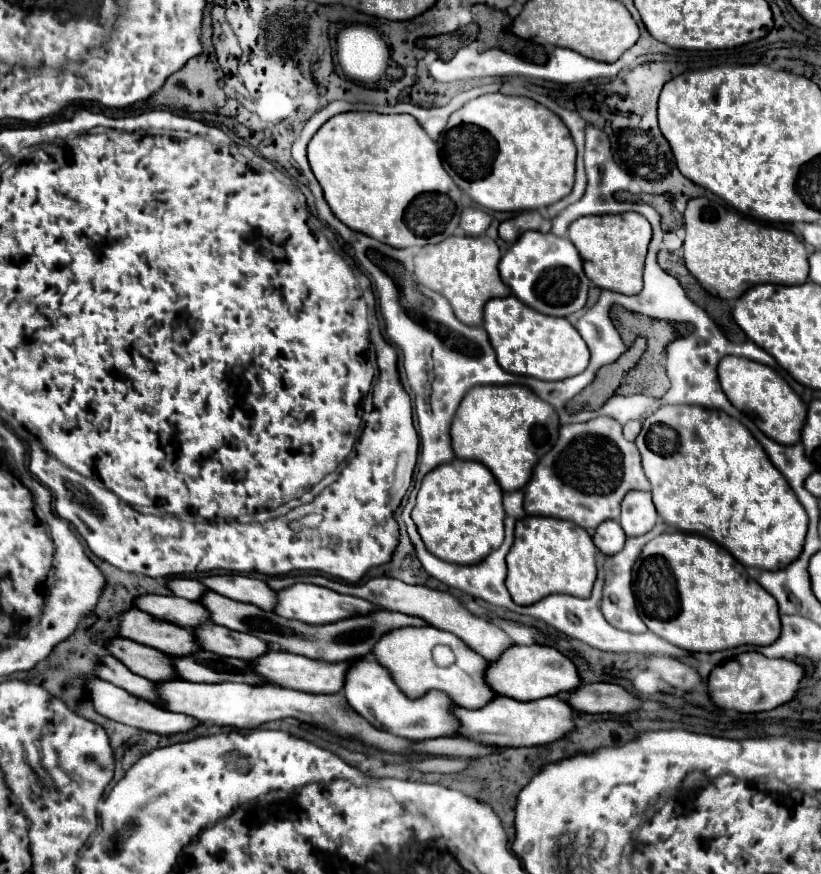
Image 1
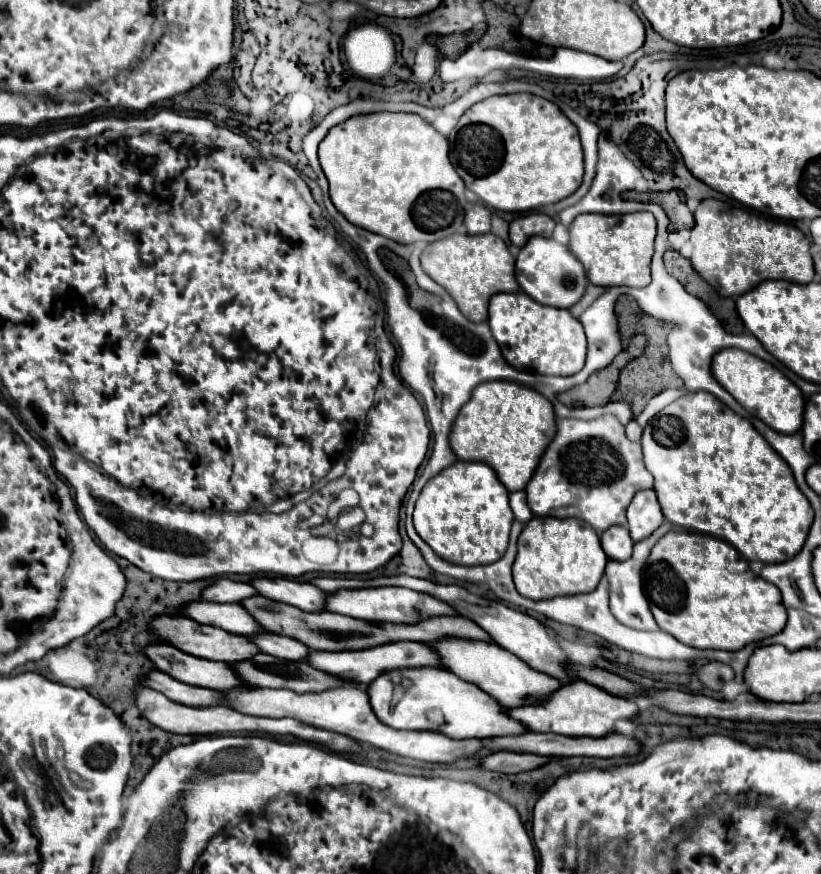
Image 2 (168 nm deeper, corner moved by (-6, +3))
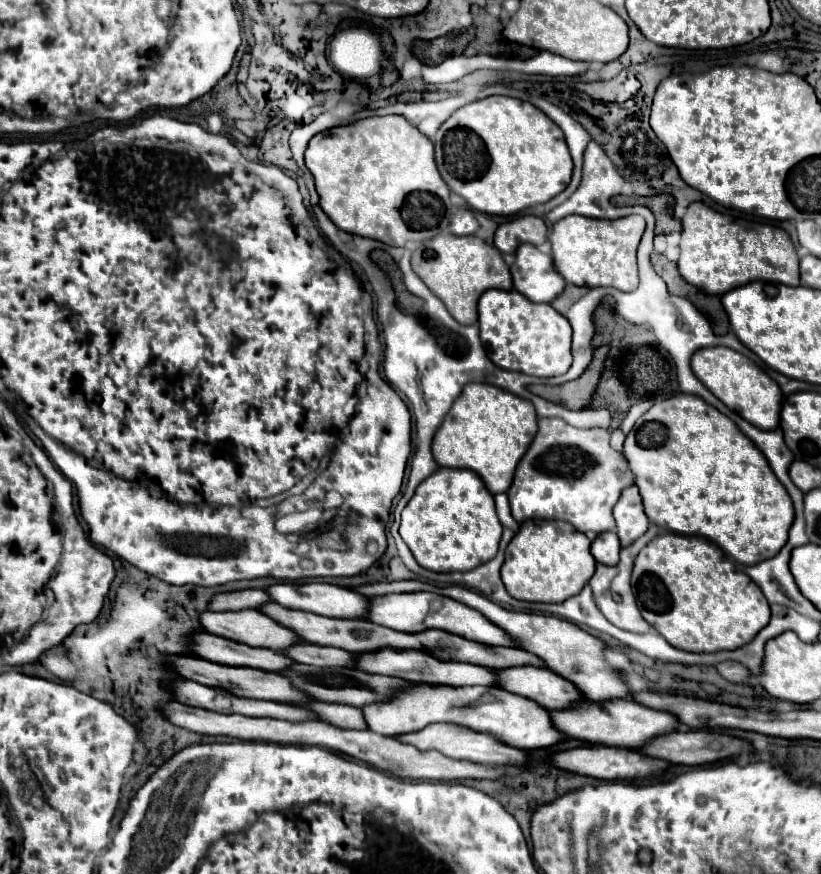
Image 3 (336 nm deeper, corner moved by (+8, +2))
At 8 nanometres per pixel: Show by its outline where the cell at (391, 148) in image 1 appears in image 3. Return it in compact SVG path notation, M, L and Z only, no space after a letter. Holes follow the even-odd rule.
M372 116L372 118L364 118L364 120L358 120L358 122L348 124L348 126L336 126L336 128L324 130L324 132L316 134L310 140L308 150L306 150L306 166L312 172L314 180L316 180L316 190L320 194L320 206L322 206L322 210L332 218L332 222L336 222L336 226L340 226L340 230L348 230L350 234L358 234L358 236L364 236L364 238L374 238L374 240L380 240L380 242L384 242L388 246L404 246L408 240L418 240L418 242L420 240L428 240L428 238L434 238L434 236L442 234L448 228L448 222L450 222L450 206L446 206L446 200L442 198L442 194L450 196L450 190L448 190L446 182L440 178L440 172L436 168L436 162L434 162L434 146L406 118L400 118L400 116ZM412 192L428 192L430 196L436 196L436 198L410 198L408 200L406 196L410 196Z

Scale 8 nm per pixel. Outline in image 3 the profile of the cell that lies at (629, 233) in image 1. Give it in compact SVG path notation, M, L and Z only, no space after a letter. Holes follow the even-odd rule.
M569 215L558 220L548 236L556 270L574 286L612 286L622 292L632 292L638 286L636 248L644 232L642 216L624 216L618 220L596 220Z

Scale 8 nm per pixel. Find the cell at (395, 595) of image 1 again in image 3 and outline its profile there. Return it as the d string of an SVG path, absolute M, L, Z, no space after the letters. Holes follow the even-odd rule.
M400 580L400 582L374 582L374 584L362 584L356 586L352 590L360 590L360 594L364 594L366 598L372 596L382 596L382 594L392 594L392 592L438 592L442 596L448 596L452 600L458 600L474 610L480 610L480 614L484 614L484 618L488 618L490 622L496 622L496 626L500 626L514 642L518 648L528 650L530 654L536 654L538 658L544 658L544 664L550 672L566 678L568 682L572 682L578 692L594 702L602 702L608 698L626 698L630 694L630 688L620 680L618 672L608 666L606 658L602 656L604 650L604 642L594 638L592 634L584 632L582 628L578 628L572 622L554 618L554 616L542 616L542 614L526 614L526 612L514 612L514 610L506 610L502 606L498 606L496 602L464 588L464 586L444 586L438 588L434 584L428 582L420 582L420 580Z

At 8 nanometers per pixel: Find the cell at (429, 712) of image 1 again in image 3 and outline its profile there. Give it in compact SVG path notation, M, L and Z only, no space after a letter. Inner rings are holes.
M412 686L412 690L396 694L392 702L364 706L362 712L368 728L384 736L416 732L434 722L448 722L456 726L468 726L480 734L496 734L496 738L504 738L508 746L520 746L522 750L548 748L566 738L552 726L546 708L540 708L528 698L486 686Z

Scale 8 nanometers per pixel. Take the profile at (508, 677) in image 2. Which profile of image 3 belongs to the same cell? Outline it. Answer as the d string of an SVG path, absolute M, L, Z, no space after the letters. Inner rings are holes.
M512 666L512 670L492 670L500 678L500 688L522 698L532 698L548 710L562 710L572 702L578 702L580 692L558 674L540 670L538 666Z

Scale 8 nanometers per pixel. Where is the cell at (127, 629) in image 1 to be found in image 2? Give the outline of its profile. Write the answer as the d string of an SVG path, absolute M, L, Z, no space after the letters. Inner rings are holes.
M156 617L150 625L154 629L154 633L158 633L166 643L172 643L176 645L178 649L190 653L190 655L196 655L196 657L202 657L202 659L210 659L210 661L230 661L230 663L240 663L240 661L246 661L246 659L252 659L254 655L258 655L258 647L248 639L248 637L242 637L242 635L234 635L234 633L226 633L218 627L210 627L210 625L202 625L202 623L196 623L194 619L188 619L188 617Z

